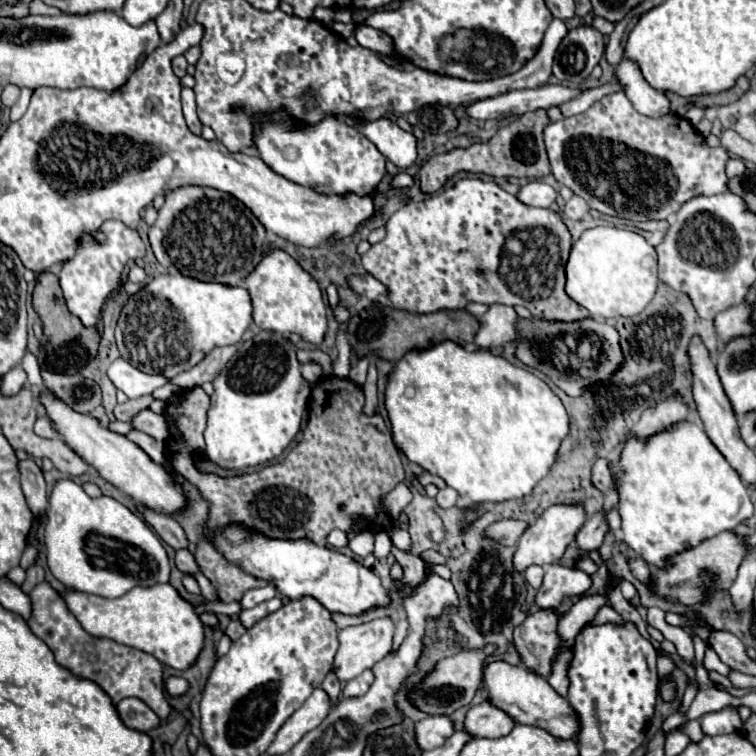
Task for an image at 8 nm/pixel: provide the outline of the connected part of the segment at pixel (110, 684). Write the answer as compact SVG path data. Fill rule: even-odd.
M48 583L36 585L30 593L30 601L32 601L32 615L28 619L28 627L36 637L40 637L50 647L58 665L62 665L64 669L68 669L72 675L80 679L88 679L100 685L114 705L118 705L120 699L138 697L158 717L162 719L168 717L170 705L162 693L162 663L154 655L138 651L128 645L120 645L112 639L90 637L80 627L76 617L66 609L58 591L52 589Z

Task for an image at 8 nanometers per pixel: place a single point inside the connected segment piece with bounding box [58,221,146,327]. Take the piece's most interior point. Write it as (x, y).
(86, 280)

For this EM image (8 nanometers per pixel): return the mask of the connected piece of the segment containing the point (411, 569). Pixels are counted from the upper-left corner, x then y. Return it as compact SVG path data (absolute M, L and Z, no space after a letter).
M400 553L400 565L404 567L404 579L408 579L408 583L420 583L428 571L428 565L414 553Z

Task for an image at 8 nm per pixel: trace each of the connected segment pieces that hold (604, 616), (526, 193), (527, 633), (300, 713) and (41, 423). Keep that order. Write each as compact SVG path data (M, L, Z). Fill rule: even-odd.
M604 605L592 619L592 623L624 623L620 613L616 613L610 605Z
M530 181L520 187L516 199L530 207L550 207L556 199L556 191L544 181Z
M538 609L536 613L528 613L526 621L514 629L514 647L520 663L544 679L550 677L562 647L558 623L564 615L552 609Z
M316 689L306 703L294 711L280 727L274 743L268 747L268 755L282 755L290 751L308 731L316 729L330 711L330 699L322 689Z
M38 417L36 419L36 425L34 425L34 431L40 435L40 437L48 437L48 439L54 439L58 435L52 419L48 417Z

